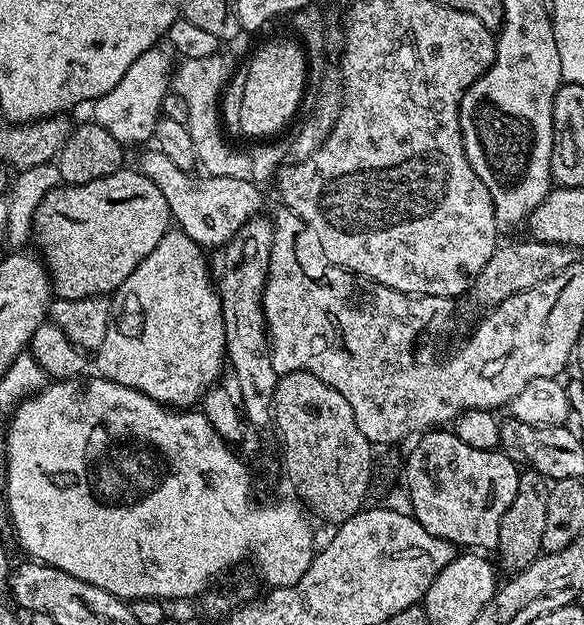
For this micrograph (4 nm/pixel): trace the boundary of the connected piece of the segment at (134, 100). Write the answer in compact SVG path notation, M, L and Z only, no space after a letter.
M167 41L153 45L135 60L126 75L107 93L92 104L94 124L110 131L123 145L150 142L156 121L161 116L161 103L169 92L175 69L173 46Z

